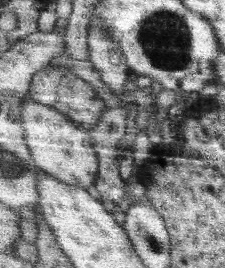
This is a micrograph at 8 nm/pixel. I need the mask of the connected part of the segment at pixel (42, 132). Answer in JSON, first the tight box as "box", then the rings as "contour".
{"box":[23,98,100,188],"contour":[[[23,98],[23,120],[27,142],[39,167],[57,180],[73,186],[89,188],[96,185],[100,176],[100,154],[90,130],[70,120],[55,107]]]}

